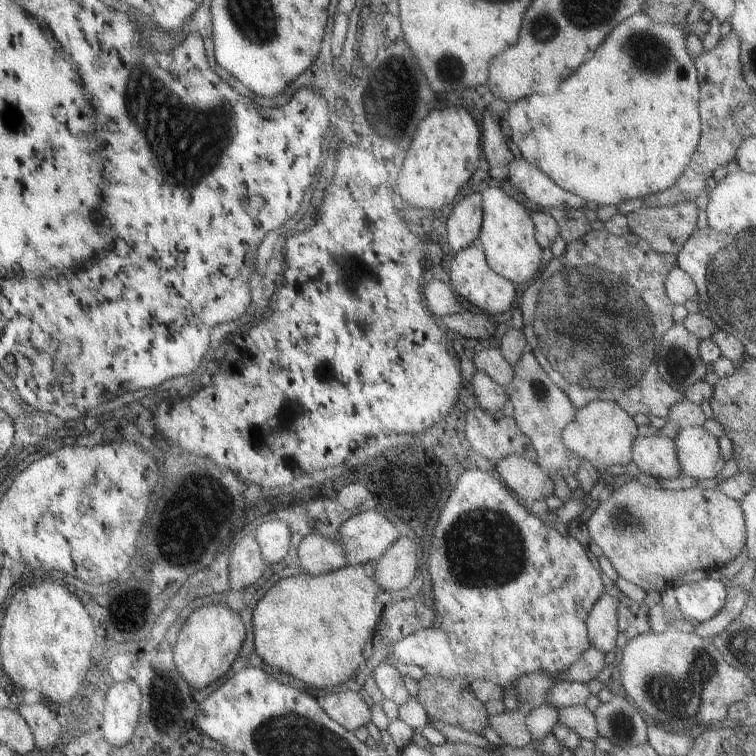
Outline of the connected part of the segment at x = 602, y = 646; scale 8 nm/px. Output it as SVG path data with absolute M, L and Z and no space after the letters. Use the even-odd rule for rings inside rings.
M604 592L589 610L584 623L588 644L603 655L616 650L616 607L611 593Z

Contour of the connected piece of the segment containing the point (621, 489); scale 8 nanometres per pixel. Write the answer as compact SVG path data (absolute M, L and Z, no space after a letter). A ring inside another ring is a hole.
M627 480L621 486L609 484L609 498L605 502L596 502L595 510L585 520L585 528L589 532L591 542L600 549L601 554L615 569L623 580L633 583L645 593L662 592L684 573L696 569L708 572L719 570L732 559L740 555L744 547L744 517L737 501L724 496L715 488L705 490L694 485L686 490L661 490L658 487L647 487L635 480ZM627 512L632 518L637 518L636 526L630 528L621 526L618 522L621 514Z

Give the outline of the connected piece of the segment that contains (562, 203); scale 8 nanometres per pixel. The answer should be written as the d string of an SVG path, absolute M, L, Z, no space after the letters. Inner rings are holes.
M513 158L507 164L506 178L525 198L541 208L577 209L582 208L585 200L560 189L535 166L527 161Z

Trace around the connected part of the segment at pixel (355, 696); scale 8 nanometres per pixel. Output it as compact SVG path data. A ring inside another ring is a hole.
M352 691L327 692L321 704L325 715L348 732L364 727L370 721L369 707L358 692Z

